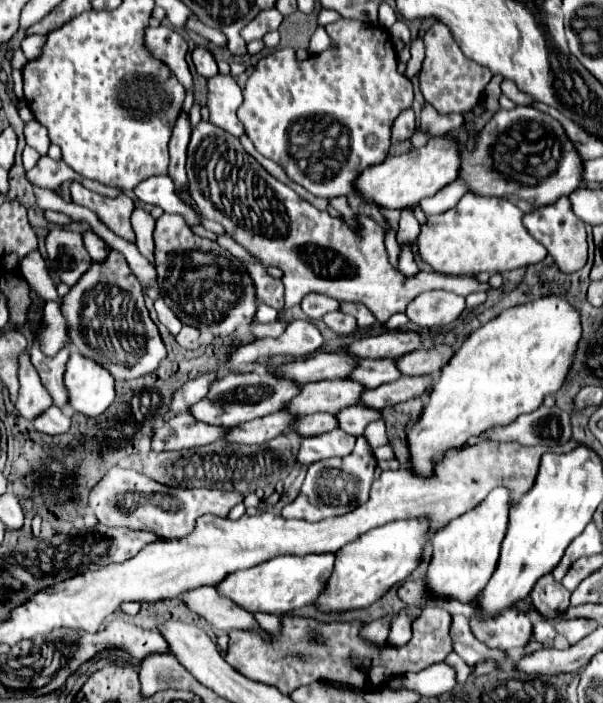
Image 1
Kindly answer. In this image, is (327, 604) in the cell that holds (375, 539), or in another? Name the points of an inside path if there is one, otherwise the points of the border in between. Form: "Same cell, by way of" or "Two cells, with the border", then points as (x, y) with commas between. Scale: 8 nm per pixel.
Same cell, by way of (366, 574)

